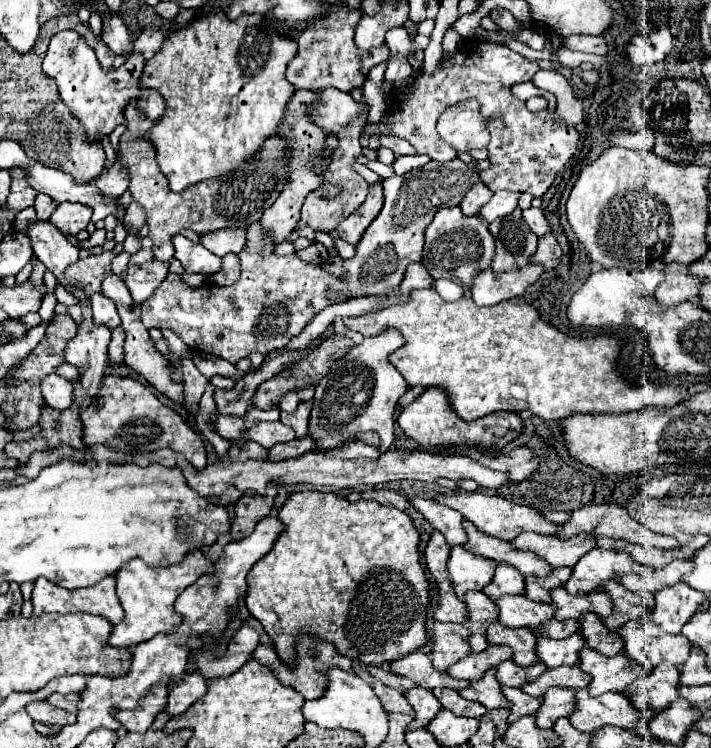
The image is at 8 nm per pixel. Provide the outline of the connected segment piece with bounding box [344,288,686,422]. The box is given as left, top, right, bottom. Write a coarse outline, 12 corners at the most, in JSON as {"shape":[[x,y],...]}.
{"shape":[[434,288],[344,318],[390,364],[478,420],[676,406],[628,384],[612,336],[572,338],[524,298]]}

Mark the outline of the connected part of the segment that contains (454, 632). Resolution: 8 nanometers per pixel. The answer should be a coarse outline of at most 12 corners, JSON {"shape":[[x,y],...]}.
{"shape":[[436,622],[430,632],[434,668],[446,672],[472,654],[464,624]]}

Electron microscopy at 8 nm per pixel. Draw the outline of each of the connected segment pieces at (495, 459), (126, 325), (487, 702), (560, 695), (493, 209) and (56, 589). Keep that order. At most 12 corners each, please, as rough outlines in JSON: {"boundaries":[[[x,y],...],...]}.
{"boundaries":[[[476,448],[456,454],[510,474],[522,482],[538,468],[530,448],[514,448],[508,454],[486,456]],[[116,274],[102,294],[116,302],[126,332],[124,364],[160,394],[184,406],[184,382],[172,378],[168,360],[154,348]],[[496,670],[470,682],[460,694],[488,710],[510,708],[500,690]],[[550,688],[536,712],[538,726],[550,730],[576,708],[568,688]],[[496,192],[480,216],[494,222],[518,206],[518,192]],[[116,578],[66,590],[34,582],[34,614],[86,612],[120,624]]]}

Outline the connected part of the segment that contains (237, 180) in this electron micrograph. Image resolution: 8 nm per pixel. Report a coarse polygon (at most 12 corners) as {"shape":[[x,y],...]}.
{"shape":[[133,104],[120,158],[148,214],[156,260],[184,228],[258,222],[288,184],[274,132],[228,176],[172,192],[148,120]]}

